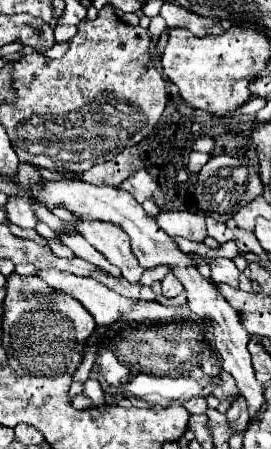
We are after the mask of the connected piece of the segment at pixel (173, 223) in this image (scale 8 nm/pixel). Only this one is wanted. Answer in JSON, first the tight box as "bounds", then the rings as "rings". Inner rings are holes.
{"bounds":[155,211,207,241],"rings":[[[161,211],[155,221],[171,237],[183,237],[189,241],[203,241],[207,237],[203,215],[189,211]]]}

